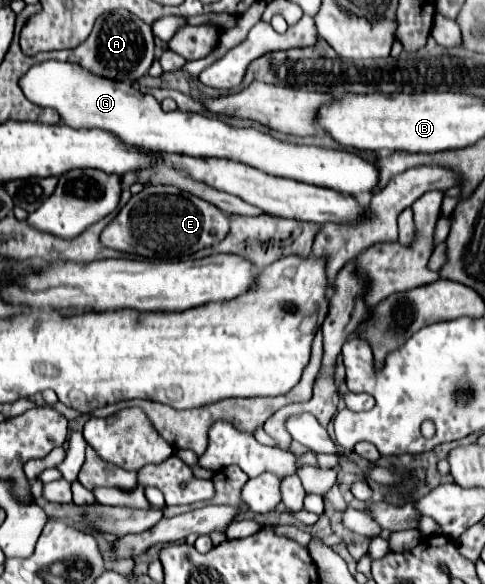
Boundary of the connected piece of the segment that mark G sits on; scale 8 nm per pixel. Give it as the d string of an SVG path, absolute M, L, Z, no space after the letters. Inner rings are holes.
M45 61L35 65L19 79L19 87L31 103L57 109L63 123L83 129L107 129L119 135L125 143L137 147L151 147L157 151L201 159L215 157L247 163L249 167L275 177L331 187L335 191L343 191L345 195L375 193L381 179L379 167L375 167L375 163L369 163L351 151L279 141L255 127L233 127L217 117L207 117L201 113L181 109L163 111L153 95L141 93L127 83L111 83L109 79L87 75L87 71L81 71L81 67L75 63Z

